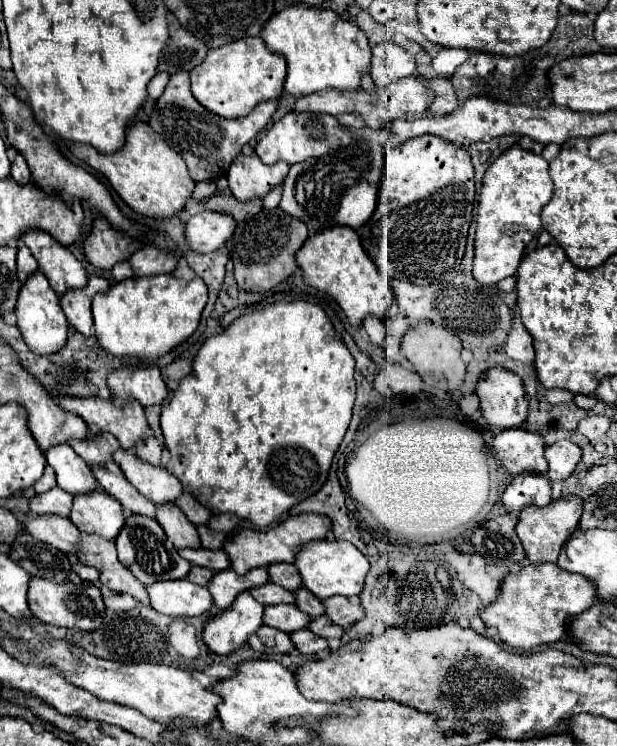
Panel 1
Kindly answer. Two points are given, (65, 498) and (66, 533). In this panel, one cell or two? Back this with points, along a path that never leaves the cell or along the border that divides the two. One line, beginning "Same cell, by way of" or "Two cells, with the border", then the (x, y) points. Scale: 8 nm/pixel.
Two cells, with the border (30, 515), (57, 515), (69, 518)

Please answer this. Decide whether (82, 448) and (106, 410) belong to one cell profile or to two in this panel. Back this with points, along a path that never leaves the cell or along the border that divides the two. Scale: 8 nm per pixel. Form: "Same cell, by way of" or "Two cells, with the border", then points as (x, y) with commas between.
Two cells, with the border (90, 435), (98, 436), (101, 434), (112, 434), (120, 442), (122, 450)

